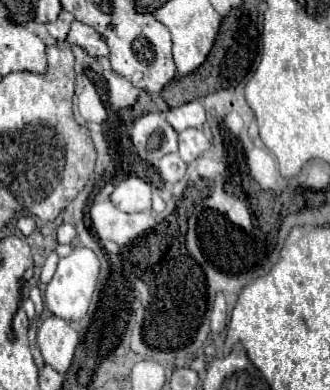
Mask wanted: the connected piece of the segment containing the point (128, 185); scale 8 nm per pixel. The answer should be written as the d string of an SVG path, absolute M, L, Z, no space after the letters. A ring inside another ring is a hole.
M129 177L115 187L111 201L121 211L135 213L151 209L151 197L153 197L153 187L149 183L145 183L139 177Z

